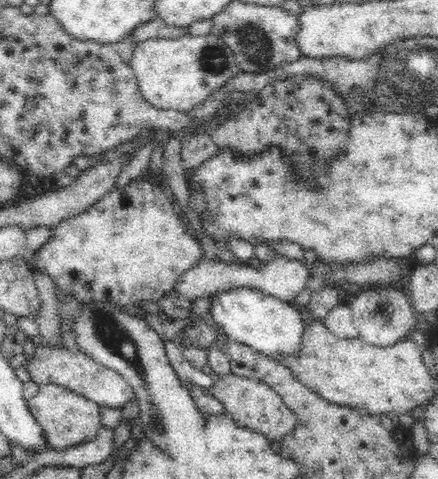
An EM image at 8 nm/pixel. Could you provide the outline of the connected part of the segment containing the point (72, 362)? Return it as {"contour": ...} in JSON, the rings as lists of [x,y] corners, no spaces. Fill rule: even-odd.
{"contour":[[[40,344],[35,347],[33,357],[25,360],[25,367],[30,375],[30,381],[43,385],[48,382],[60,383],[72,391],[92,399],[101,407],[122,408],[135,396],[132,385],[124,375],[110,367],[102,366],[85,351],[77,348],[58,348]]]}

